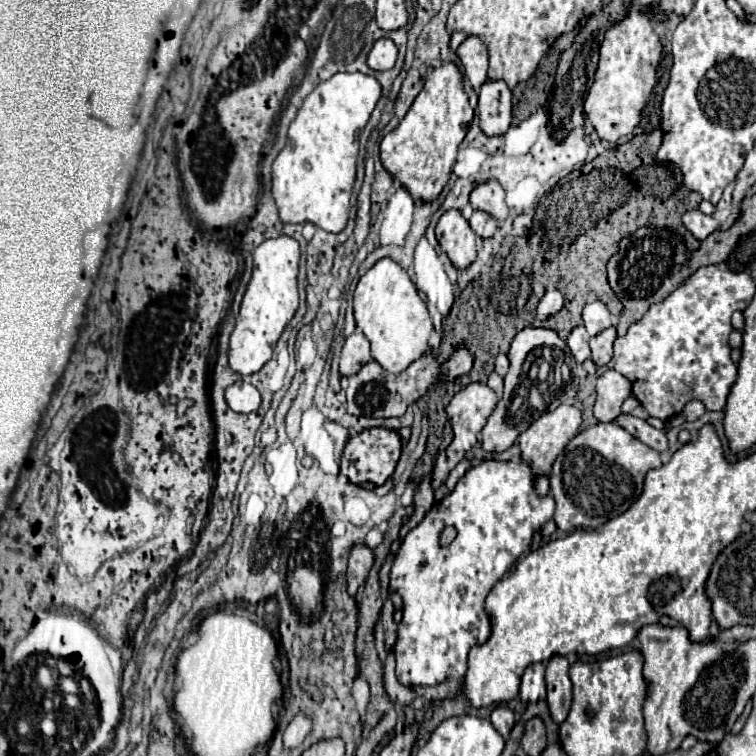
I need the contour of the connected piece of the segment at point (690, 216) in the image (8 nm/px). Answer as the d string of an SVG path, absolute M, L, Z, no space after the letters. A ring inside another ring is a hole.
M693 210L693 212L687 212L683 216L683 224L687 226L687 230L697 238L697 240L705 240L709 234L713 234L719 224L717 220L713 220L711 216L705 216L703 212L699 210Z

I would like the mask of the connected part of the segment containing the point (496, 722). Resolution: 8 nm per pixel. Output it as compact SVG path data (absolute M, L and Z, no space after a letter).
M497 706L491 712L491 722L499 730L499 734L503 738L507 738L509 732L511 732L511 728L513 728L513 724L515 724L515 716L513 716L513 712L507 706Z

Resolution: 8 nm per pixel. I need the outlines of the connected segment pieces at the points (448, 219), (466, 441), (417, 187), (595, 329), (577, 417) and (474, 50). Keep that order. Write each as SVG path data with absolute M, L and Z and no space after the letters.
M449 210L441 216L435 228L435 236L441 250L449 256L451 264L457 270L465 270L473 264L477 256L477 236L473 234L469 222L461 216L459 210Z
M479 382L469 384L465 390L459 390L459 392L451 398L451 402L449 402L449 406L447 406L447 414L449 414L449 420L451 420L455 438L453 438L453 442L449 444L447 454L441 452L439 458L437 458L437 462L435 462L435 468L433 468L433 474L431 474L431 486L433 486L433 490L437 490L441 484L445 484L449 472L463 460L465 452L469 452L469 450L477 444L477 436L479 436L479 432L483 430L483 426L485 426L487 418L491 416L493 408L497 406L497 400L499 400L499 396L493 394L493 390L489 390L487 384L479 384Z
M455 64L433 70L401 124L381 140L381 164L401 182L415 202L433 202L449 182L457 148L473 120L473 108L463 92L463 76Z
M591 302L591 304L587 304L585 310L583 310L583 320L585 320L585 328L587 328L587 332L591 336L597 336L603 330L607 330L609 326L613 326L613 316L605 308L603 302Z
M561 404L557 410L543 414L539 420L535 420L521 436L519 436L519 448L521 448L521 458L531 466L533 478L547 476L551 472L551 466L559 452L567 446L567 442L579 434L581 428L581 410L577 406L567 406Z
M469 36L457 50L455 54L459 56L465 76L471 82L473 90L479 92L479 88L487 80L487 54L485 54L485 44L479 38Z

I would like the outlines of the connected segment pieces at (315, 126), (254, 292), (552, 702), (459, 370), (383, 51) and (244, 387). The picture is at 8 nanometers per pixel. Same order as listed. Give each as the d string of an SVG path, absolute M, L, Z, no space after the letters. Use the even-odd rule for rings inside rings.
M335 74L321 82L303 102L297 118L289 126L289 142L273 162L273 198L281 220L287 224L311 222L325 232L341 232L349 216L349 198L355 182L355 162L359 152L359 134L365 128L375 104L381 98L381 84L369 74Z
M281 234L279 238L269 238L265 242L261 242L255 250L253 250L253 276L247 284L247 292L243 296L243 302L241 302L241 312L237 316L237 322L235 322L235 330L231 334L231 342L229 342L229 366L243 374L243 376L249 376L249 374L255 374L263 368L263 364L271 358L273 354L273 346L277 344L281 332L285 330L287 322L293 318L297 306L299 306L299 292L297 292L297 272L299 272L299 244L295 238L291 236L285 236Z
M551 656L547 662L547 702L551 716L557 724L567 718L571 708L571 680L569 680L569 660L565 656Z
M457 350L457 354L453 354L449 362L445 362L445 374L449 374L449 378L459 378L461 374L469 372L471 366L473 366L473 358L469 358L465 350Z
M381 38L373 44L367 64L373 70L389 70L395 66L395 60L397 60L397 46L389 38Z
M241 380L241 382L235 382L233 386L229 386L225 390L225 398L227 398L229 408L235 412L247 414L247 412L255 412L261 406L259 390L247 380Z

